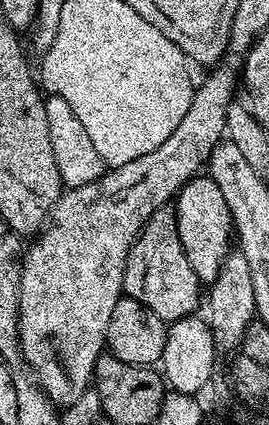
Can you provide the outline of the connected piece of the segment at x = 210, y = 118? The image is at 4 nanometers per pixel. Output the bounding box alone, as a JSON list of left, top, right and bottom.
[19,67,235,407]

